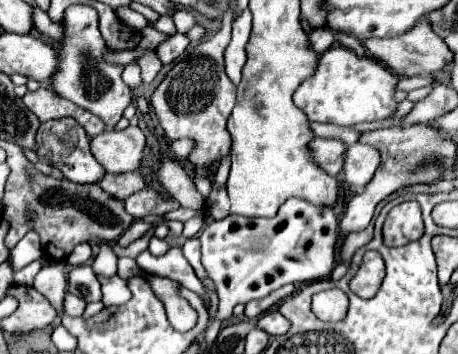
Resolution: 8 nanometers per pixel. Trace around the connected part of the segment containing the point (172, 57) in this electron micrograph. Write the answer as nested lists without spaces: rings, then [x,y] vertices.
[[[177,32],[162,42],[156,53],[163,65],[170,64],[184,55],[189,43],[190,40],[186,35]]]

